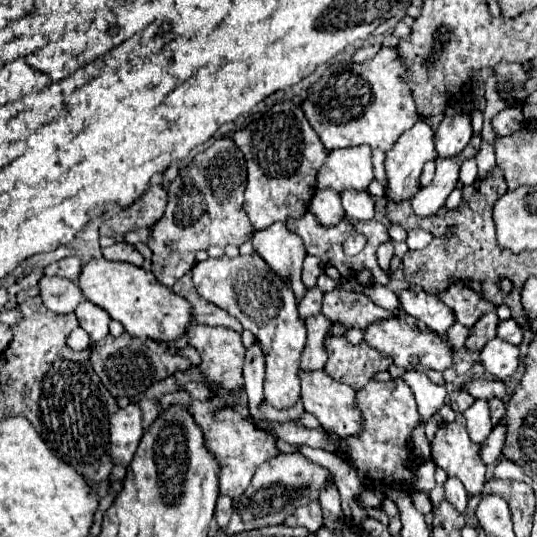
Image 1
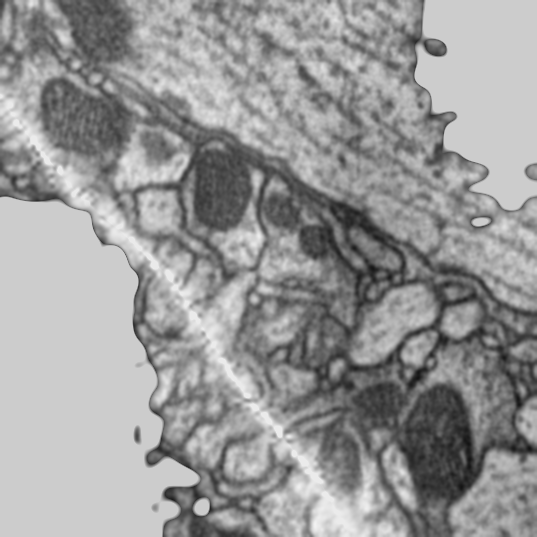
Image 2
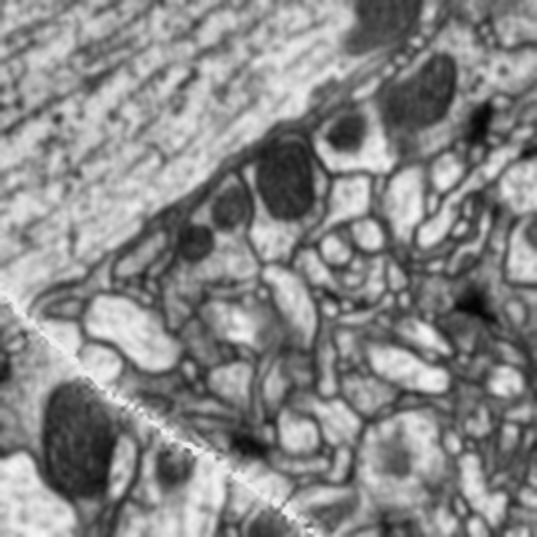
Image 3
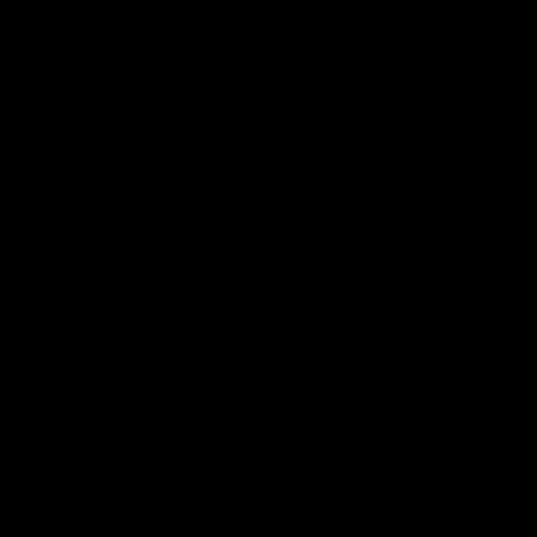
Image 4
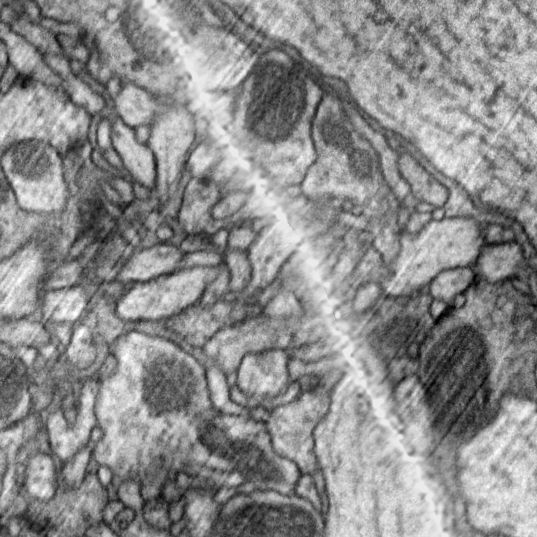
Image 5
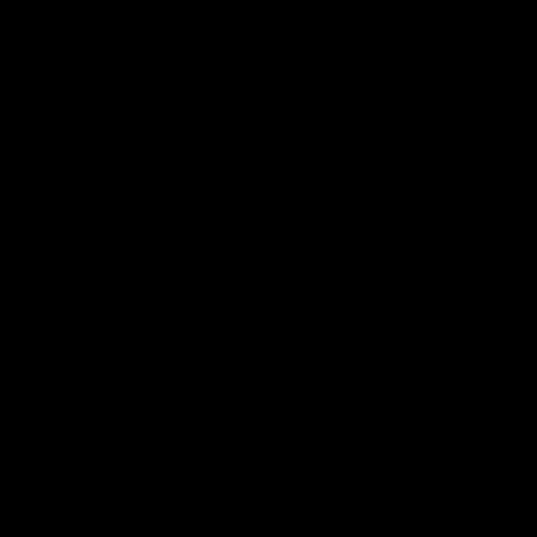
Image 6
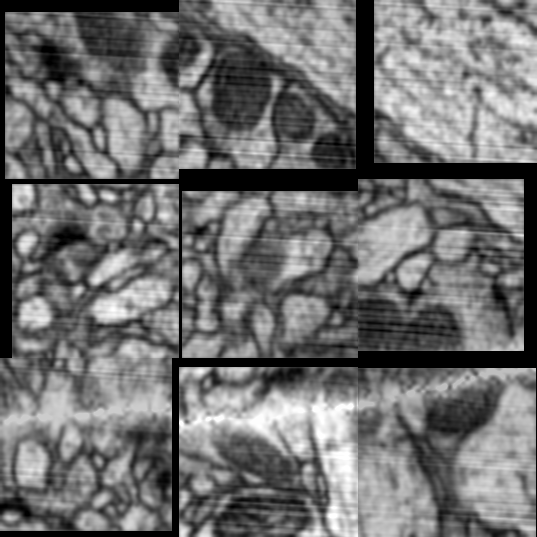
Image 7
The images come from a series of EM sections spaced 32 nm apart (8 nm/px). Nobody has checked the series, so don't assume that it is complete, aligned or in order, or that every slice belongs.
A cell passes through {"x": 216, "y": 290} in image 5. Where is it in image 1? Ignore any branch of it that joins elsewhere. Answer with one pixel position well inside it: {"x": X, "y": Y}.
{"x": 345, "y": 309}

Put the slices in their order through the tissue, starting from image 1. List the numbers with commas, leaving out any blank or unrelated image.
1, 7, 3, 2, 5

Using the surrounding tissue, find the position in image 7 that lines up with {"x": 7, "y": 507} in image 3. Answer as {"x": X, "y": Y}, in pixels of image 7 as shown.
{"x": 529, "y": 442}

